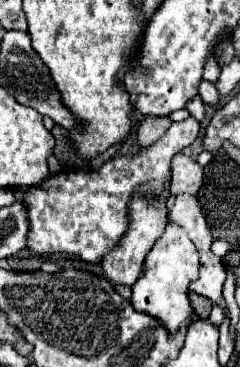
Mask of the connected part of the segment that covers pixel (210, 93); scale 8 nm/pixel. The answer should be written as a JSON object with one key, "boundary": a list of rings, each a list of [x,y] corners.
{"boundary":[[[203,79],[203,81],[199,83],[199,95],[201,95],[201,99],[203,99],[205,103],[215,105],[215,103],[217,103],[217,97],[219,97],[219,93],[217,93],[217,83],[211,83],[211,81]]]}

